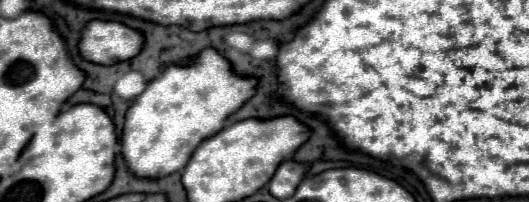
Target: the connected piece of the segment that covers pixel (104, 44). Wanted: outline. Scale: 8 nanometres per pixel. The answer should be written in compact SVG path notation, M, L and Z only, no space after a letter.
M92 20L86 24L80 38L80 54L96 64L116 64L140 54L144 34L110 20Z

